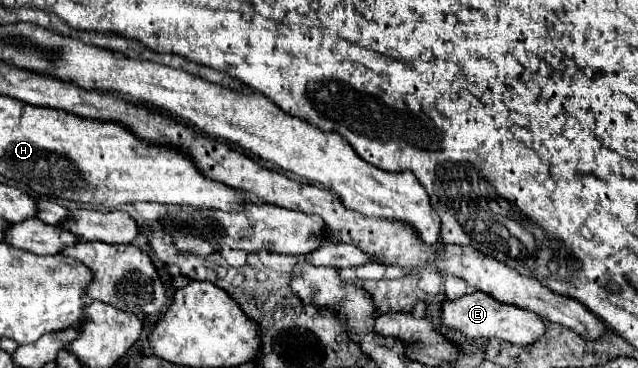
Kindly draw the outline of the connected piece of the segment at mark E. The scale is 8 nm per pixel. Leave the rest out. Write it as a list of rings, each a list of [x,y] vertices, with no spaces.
[[[481,290],[465,294],[459,300],[445,300],[443,302],[443,324],[449,328],[461,330],[469,338],[489,338],[489,340],[497,338],[497,340],[507,340],[517,346],[533,344],[545,334],[545,322],[539,316],[535,316],[529,310],[521,310],[513,304],[503,304]]]

